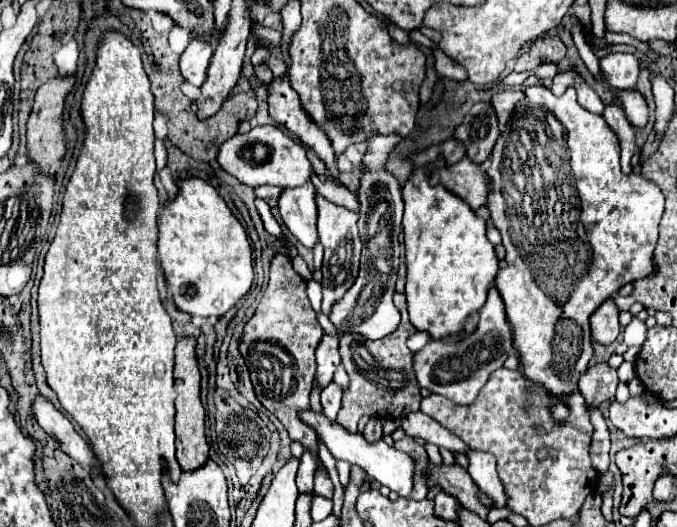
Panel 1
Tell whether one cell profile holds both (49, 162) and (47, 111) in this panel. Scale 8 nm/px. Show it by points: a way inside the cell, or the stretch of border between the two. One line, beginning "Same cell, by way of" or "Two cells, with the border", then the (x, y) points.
Same cell, by way of (52, 137)

